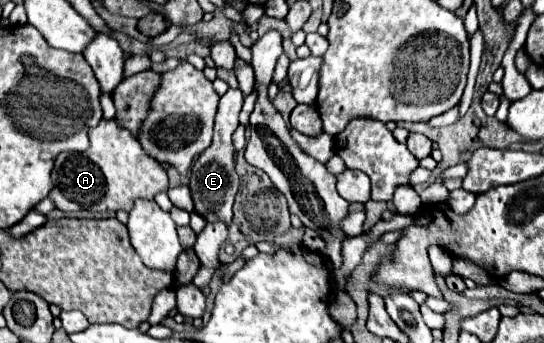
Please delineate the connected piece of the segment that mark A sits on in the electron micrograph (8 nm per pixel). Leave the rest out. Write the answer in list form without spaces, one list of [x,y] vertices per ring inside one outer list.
[[[102,119],[96,127],[88,131],[90,147],[82,153],[64,151],[56,157],[52,169],[54,189],[50,199],[60,211],[130,211],[136,199],[154,199],[156,193],[168,189],[168,175],[164,167],[148,157],[136,137],[128,133],[118,121]]]

